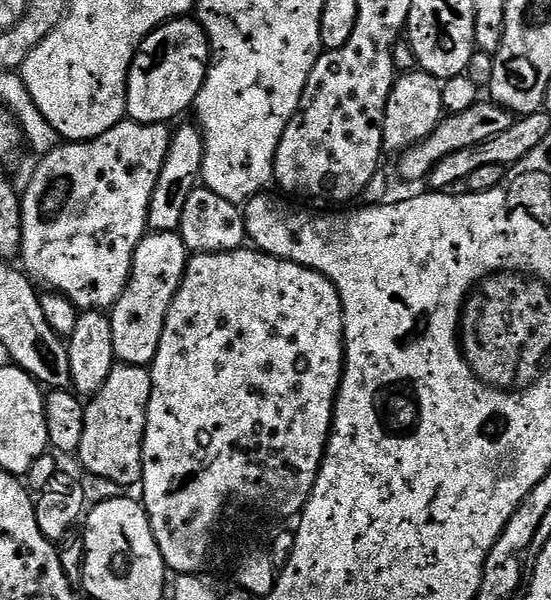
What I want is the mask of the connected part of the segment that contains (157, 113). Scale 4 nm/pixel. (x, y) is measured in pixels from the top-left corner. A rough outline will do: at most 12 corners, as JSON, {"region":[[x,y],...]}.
{"region":[[183,16],[142,42],[126,118],[173,123],[211,65],[201,21]]}

